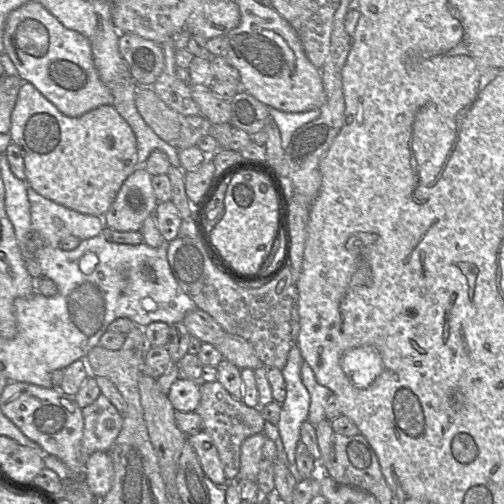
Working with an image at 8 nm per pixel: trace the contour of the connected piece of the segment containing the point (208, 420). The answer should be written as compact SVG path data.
M215 381L200 382L200 402L195 412L203 420L204 431L214 441L227 481L237 481L243 441L264 431L265 419L261 414L261 408L251 408L243 401L235 399L219 381Z

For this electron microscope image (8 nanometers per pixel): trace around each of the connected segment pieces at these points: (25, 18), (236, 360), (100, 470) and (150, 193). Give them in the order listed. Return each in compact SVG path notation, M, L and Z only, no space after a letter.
M28 2L12 11L5 22L4 53L13 62L19 77L31 83L65 116L75 118L103 105L113 105L113 95L102 83L95 68L91 44L82 34L62 25L43 5Z
M226 333L219 344L213 344L224 359L240 369L257 369L264 366L253 346L245 339Z
M97 451L88 457L84 465L84 481L97 498L102 499L110 491L113 478L114 468L109 452Z
M137 169L122 184L103 220L106 227L120 232L140 231L146 218L155 214L158 200L152 187L152 176L146 169Z

